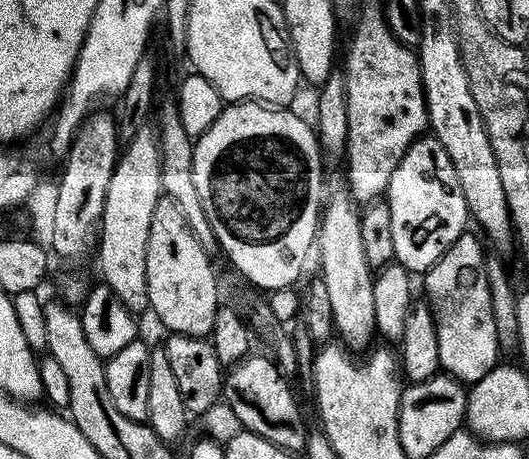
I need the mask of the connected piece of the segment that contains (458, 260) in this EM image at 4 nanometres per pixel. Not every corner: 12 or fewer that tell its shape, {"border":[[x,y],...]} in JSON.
{"border":[[460,234],[424,275],[441,370],[499,362],[482,239]]}

